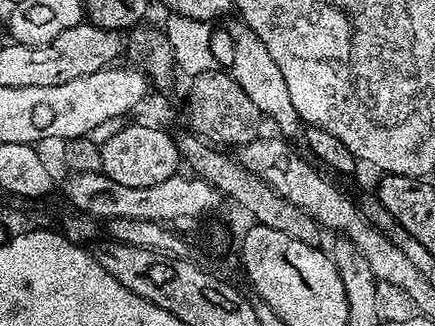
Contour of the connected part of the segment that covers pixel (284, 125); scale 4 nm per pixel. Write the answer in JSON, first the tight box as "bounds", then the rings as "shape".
{"bounds":[226,19,302,138],"shape":[[[229,19],[226,32],[232,42],[232,67],[230,73],[232,78],[250,97],[254,105],[258,107],[263,117],[268,117],[278,128],[277,133],[284,138],[299,135],[302,128],[302,119],[293,101],[290,100],[290,92],[286,86],[286,80],[282,79],[282,72],[277,68],[273,57],[267,51],[262,40],[258,39],[257,33],[243,19]]]}

